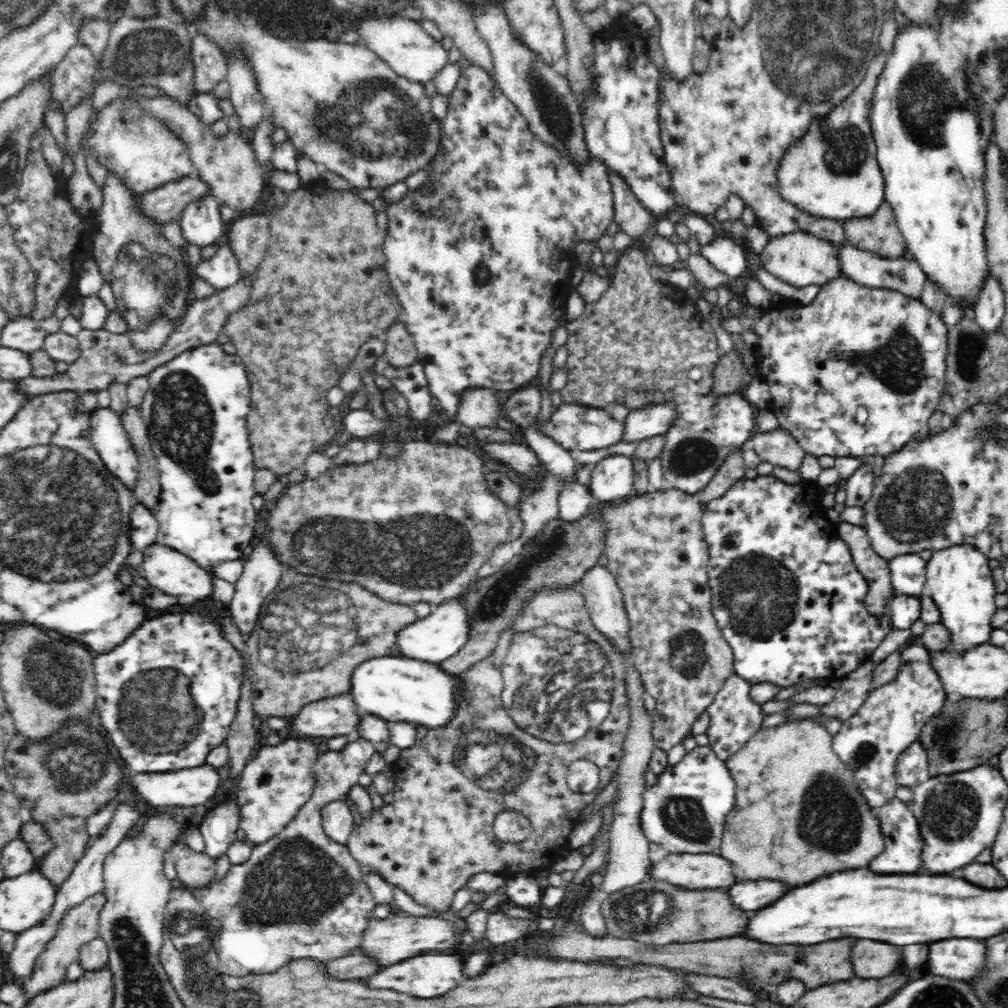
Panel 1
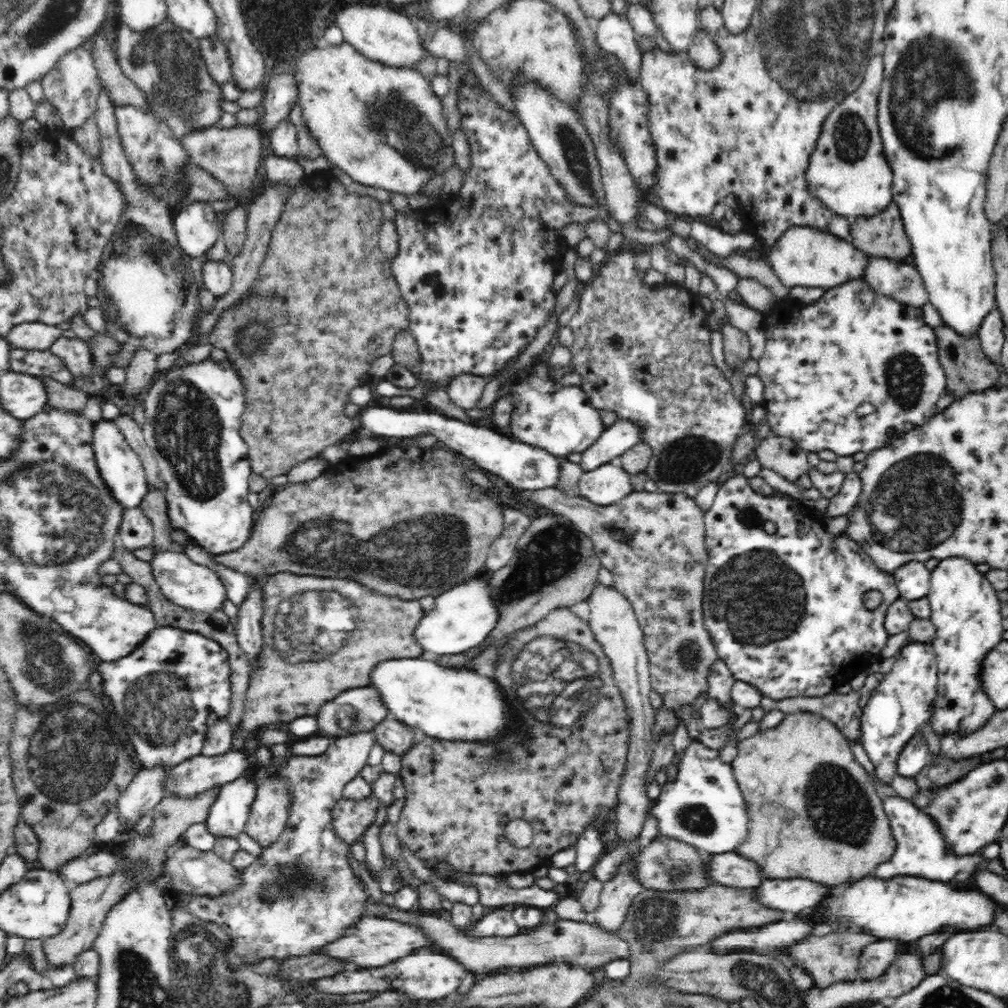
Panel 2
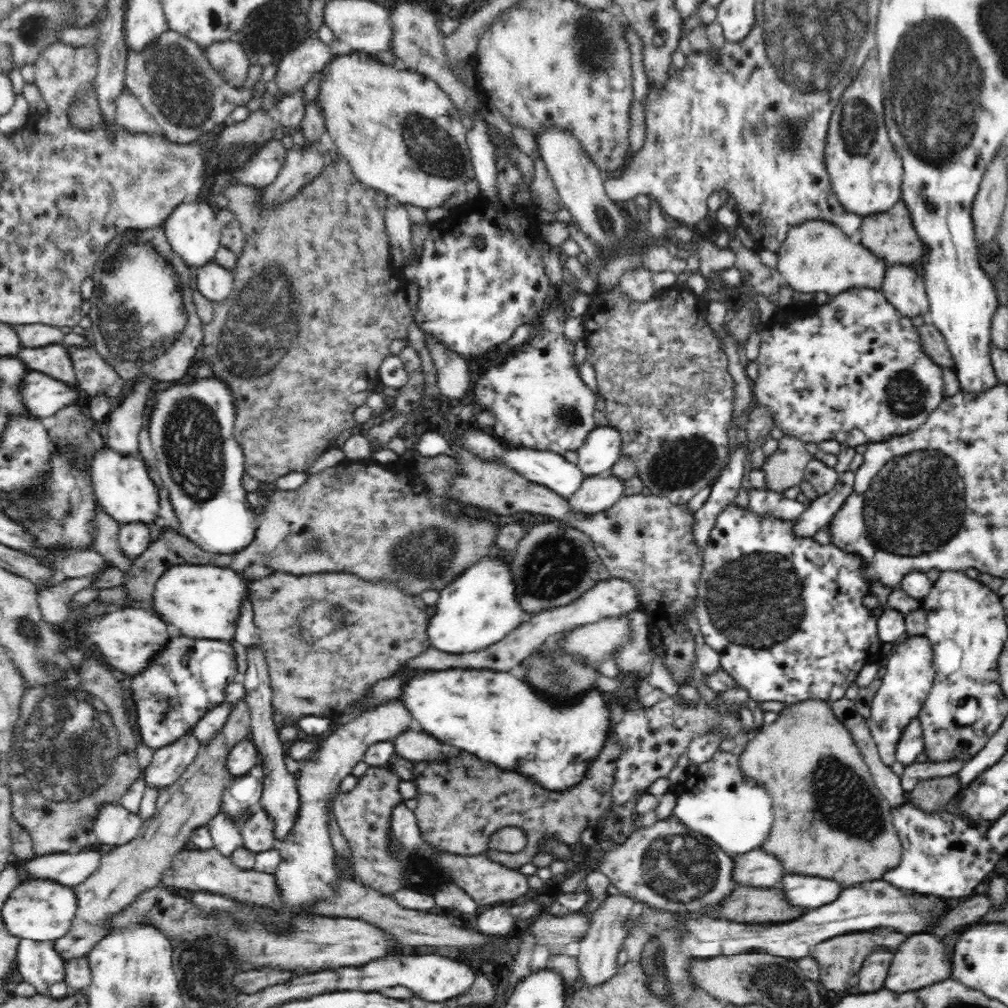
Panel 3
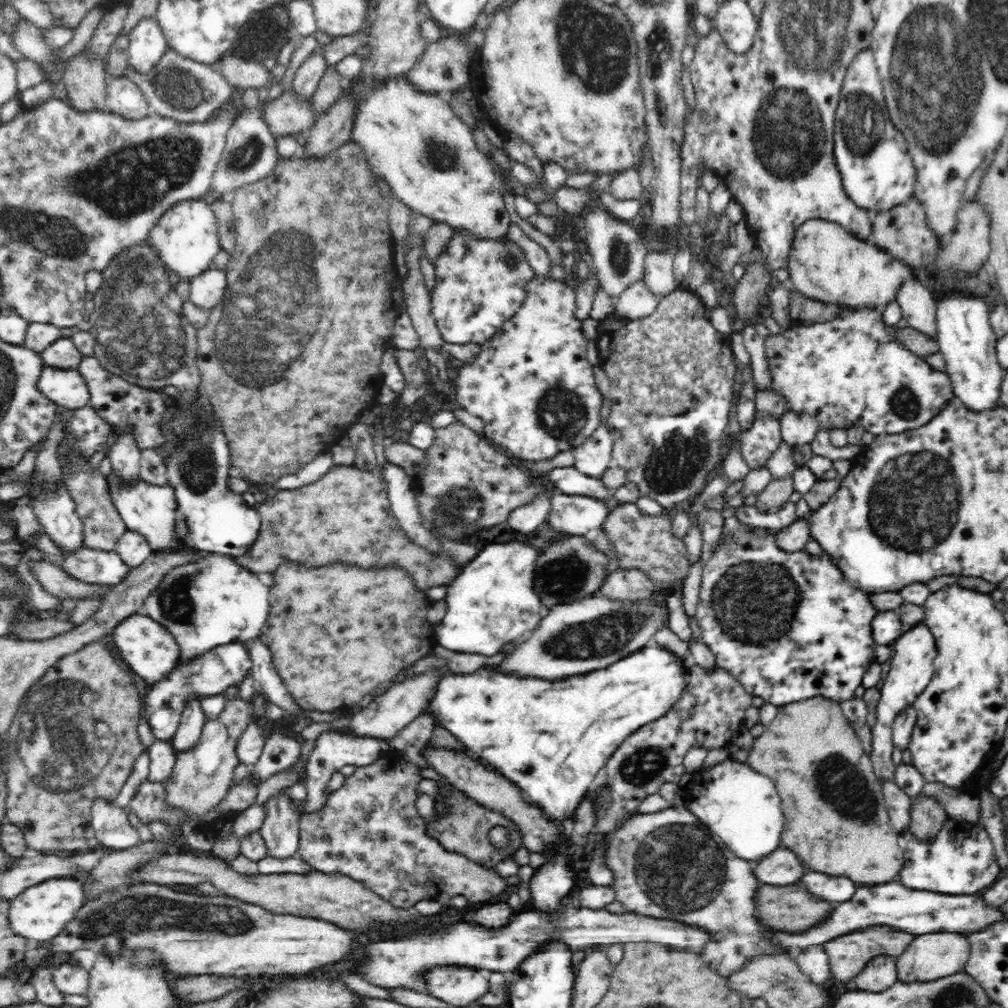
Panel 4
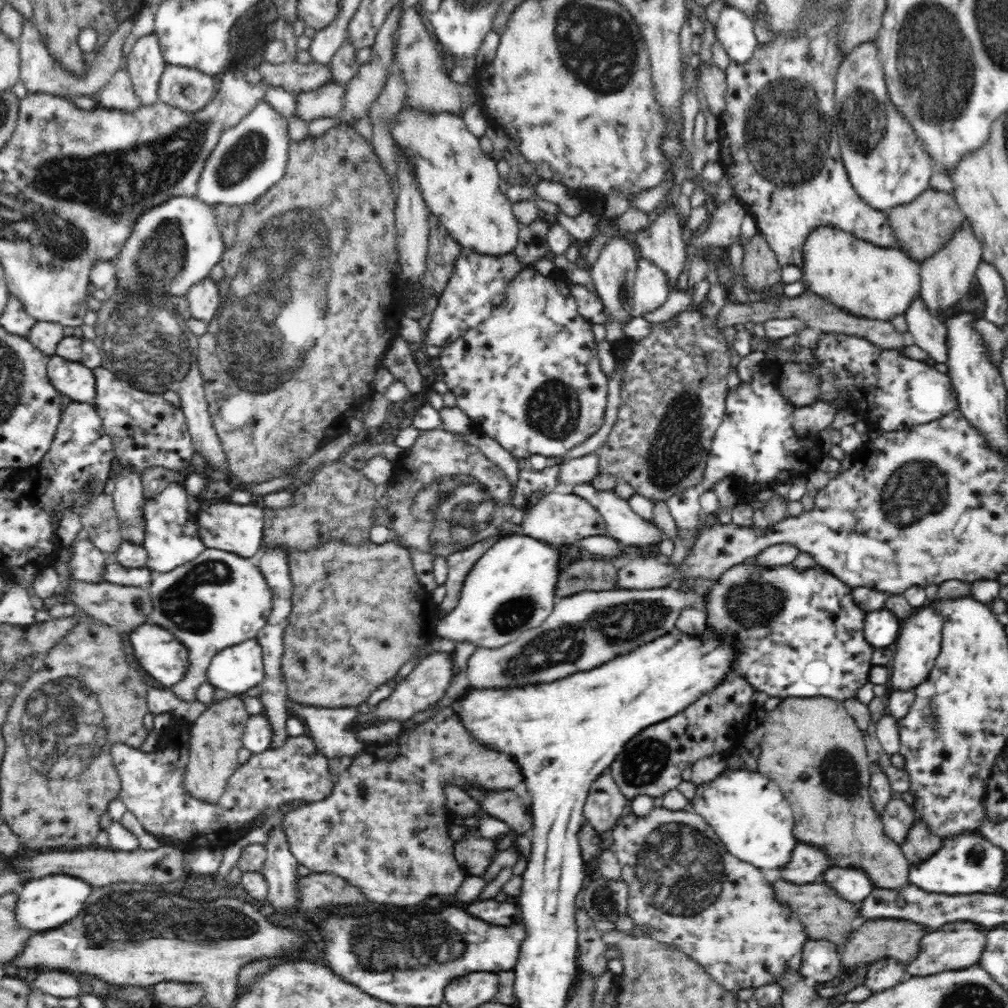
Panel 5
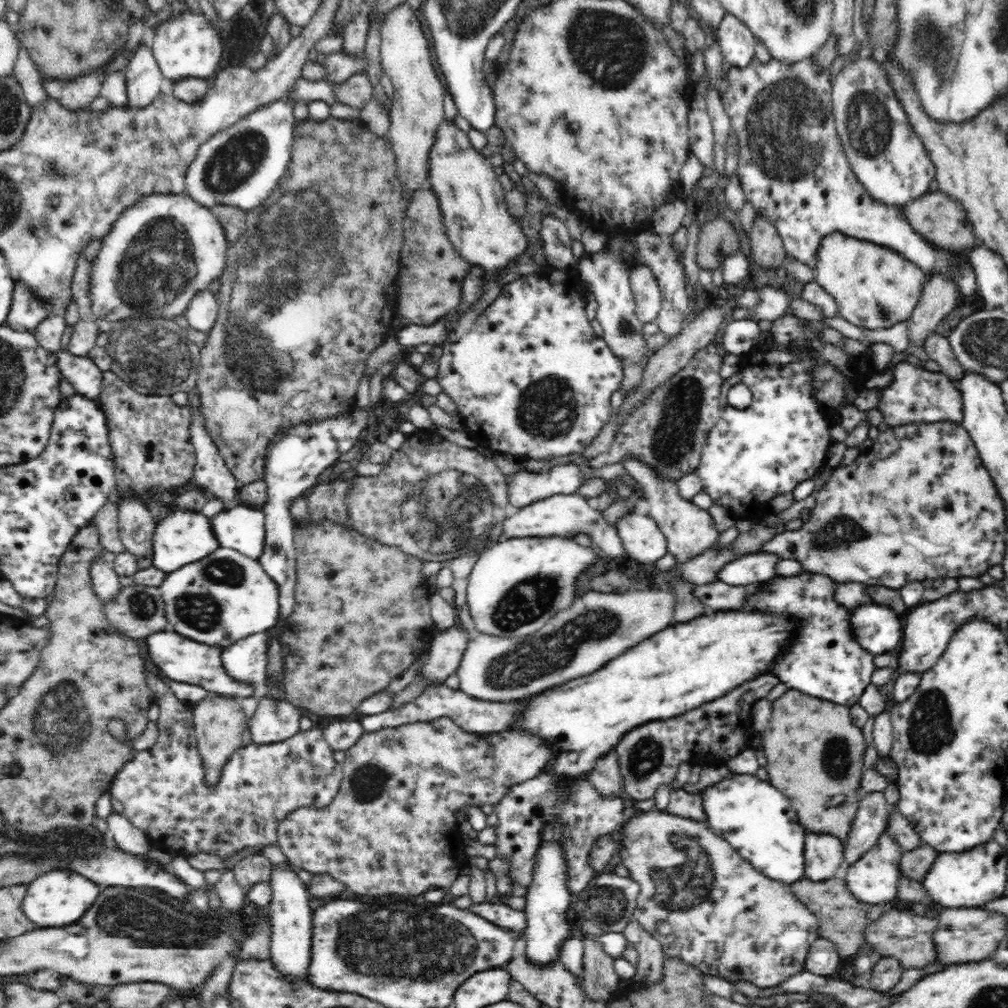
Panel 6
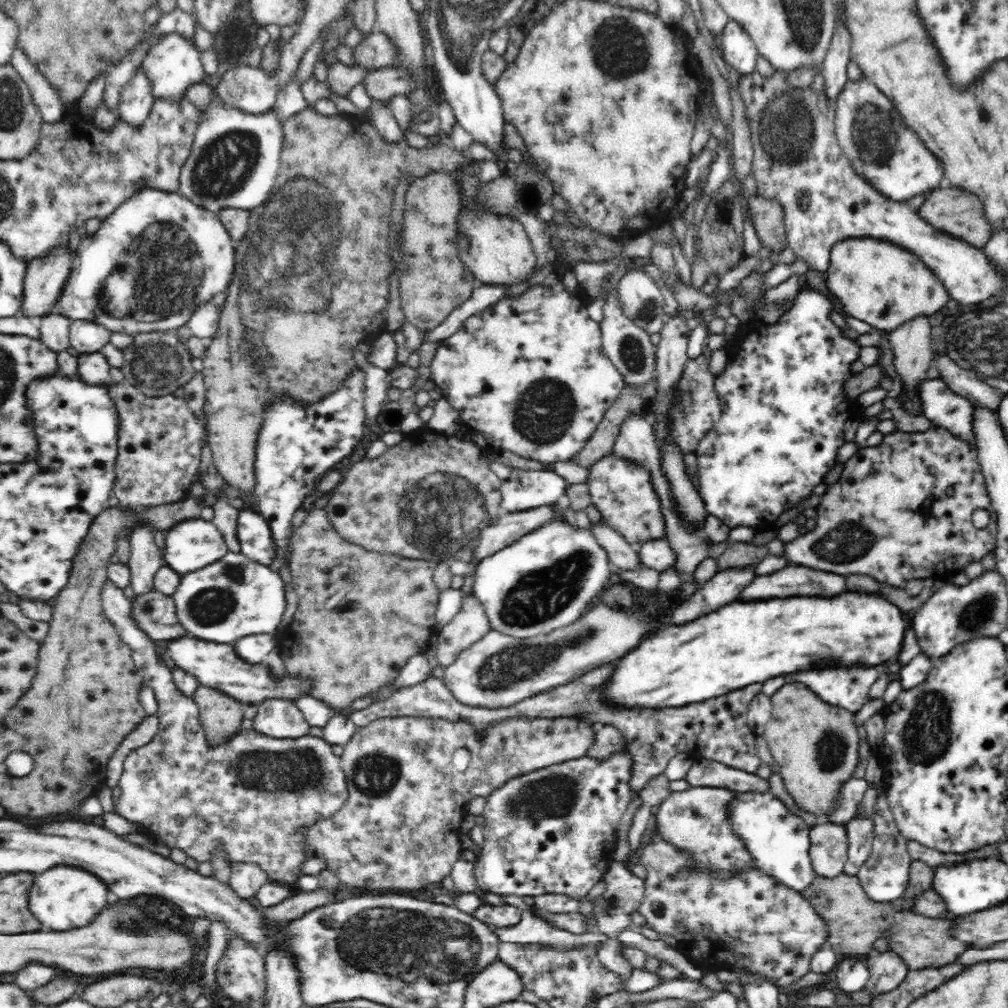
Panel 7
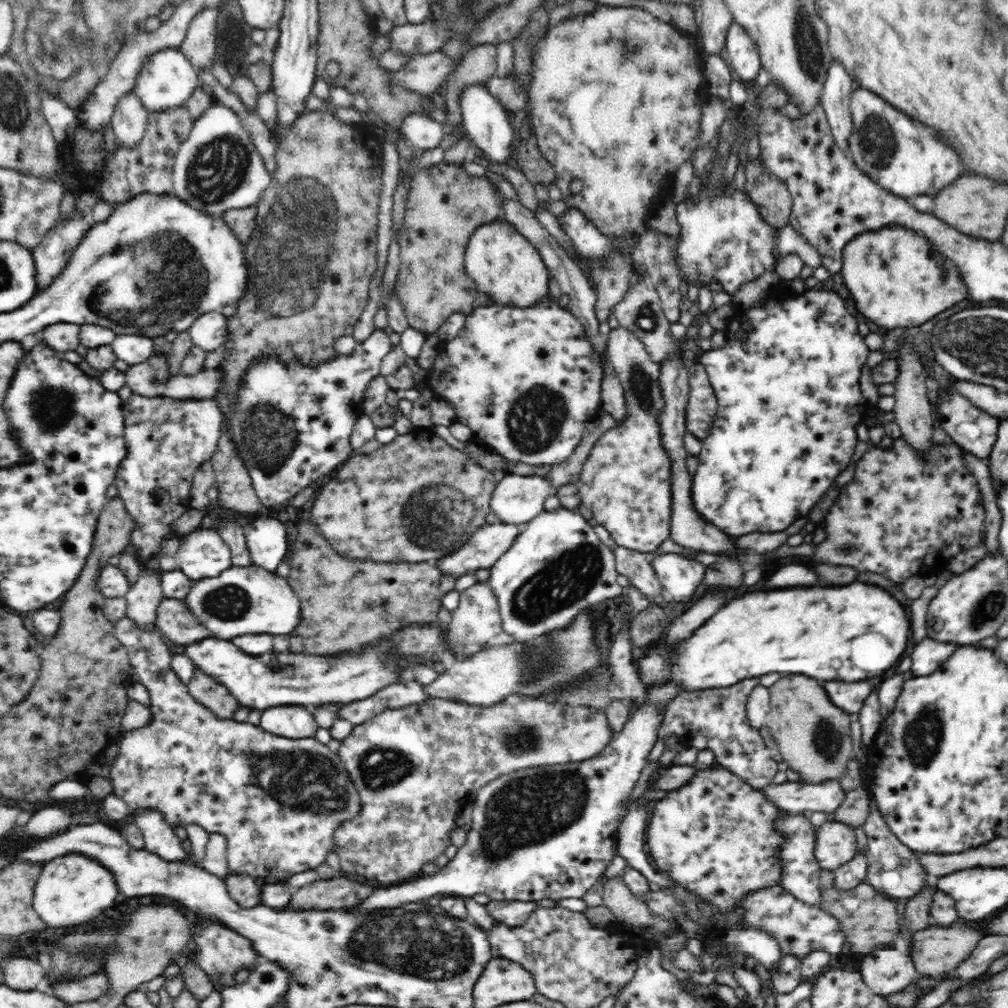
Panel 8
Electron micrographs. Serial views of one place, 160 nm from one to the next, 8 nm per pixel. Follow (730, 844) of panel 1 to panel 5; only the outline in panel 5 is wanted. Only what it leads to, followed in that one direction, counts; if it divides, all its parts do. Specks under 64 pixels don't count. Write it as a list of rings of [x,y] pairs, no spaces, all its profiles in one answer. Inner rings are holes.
[[[788,697],[769,712],[765,723],[766,733],[762,736],[761,754],[757,758],[757,771],[766,778],[772,779],[782,790],[793,810],[793,836],[800,842],[819,846],[827,852],[832,866],[856,866],[856,869],[868,872],[870,880],[876,886],[906,886],[910,884],[910,863],[902,854],[900,845],[895,843],[883,829],[883,821],[870,801],[871,764],[867,759],[865,732],[849,716],[842,701],[828,697]],[[808,702],[806,710],[800,712],[800,703]],[[814,703],[814,706],[812,706]],[[818,718],[818,728],[796,728],[796,720]],[[796,742],[798,746],[788,746]],[[792,796],[792,798],[790,798]],[[812,796],[812,802],[810,802]]]

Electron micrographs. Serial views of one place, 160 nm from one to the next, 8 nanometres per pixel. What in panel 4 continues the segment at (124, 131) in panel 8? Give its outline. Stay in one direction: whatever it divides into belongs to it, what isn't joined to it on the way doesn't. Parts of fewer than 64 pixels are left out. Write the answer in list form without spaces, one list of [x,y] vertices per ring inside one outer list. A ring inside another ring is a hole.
[[[154,18],[142,19],[128,37],[129,63],[138,74],[149,73],[168,49],[164,33]]]

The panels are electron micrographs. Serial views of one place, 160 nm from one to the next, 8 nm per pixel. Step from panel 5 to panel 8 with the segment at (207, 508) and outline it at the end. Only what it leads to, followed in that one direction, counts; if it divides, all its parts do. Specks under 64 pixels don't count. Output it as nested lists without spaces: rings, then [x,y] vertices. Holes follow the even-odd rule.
[[[256,516],[248,521],[243,531],[253,564],[276,573],[290,553],[286,526],[279,519],[268,516]]]

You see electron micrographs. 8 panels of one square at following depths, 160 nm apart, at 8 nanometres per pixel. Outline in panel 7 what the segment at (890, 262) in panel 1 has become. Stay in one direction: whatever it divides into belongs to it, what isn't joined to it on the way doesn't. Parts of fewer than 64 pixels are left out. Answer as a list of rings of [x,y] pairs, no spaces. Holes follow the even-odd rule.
[[[947,353],[939,356],[933,364],[938,367],[943,382],[950,390],[967,398],[974,406],[988,407],[992,412],[998,412],[1004,395],[981,381],[976,373],[960,368]]]

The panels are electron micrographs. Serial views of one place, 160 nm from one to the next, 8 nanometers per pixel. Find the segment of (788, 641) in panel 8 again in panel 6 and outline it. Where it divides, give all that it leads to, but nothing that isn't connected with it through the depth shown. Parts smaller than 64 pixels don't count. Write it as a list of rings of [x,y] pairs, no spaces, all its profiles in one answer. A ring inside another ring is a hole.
[[[866,604],[852,610],[856,614],[856,638],[860,647],[876,657],[883,654],[893,654],[900,646],[903,633],[900,616],[878,604]],[[740,610],[716,612],[712,616],[673,624],[610,660],[600,670],[562,683],[562,686],[556,686],[554,690],[528,700],[528,708],[516,728],[524,728],[544,738],[556,752],[556,756],[544,770],[568,780],[582,778],[587,776],[592,766],[612,746],[623,742],[626,732],[651,721],[681,716],[686,711],[712,702],[748,680],[760,676],[760,670],[764,670],[764,666],[772,662],[772,654],[780,650],[780,638],[784,638],[784,626],[780,626],[780,622],[768,622],[764,614],[740,614]]]

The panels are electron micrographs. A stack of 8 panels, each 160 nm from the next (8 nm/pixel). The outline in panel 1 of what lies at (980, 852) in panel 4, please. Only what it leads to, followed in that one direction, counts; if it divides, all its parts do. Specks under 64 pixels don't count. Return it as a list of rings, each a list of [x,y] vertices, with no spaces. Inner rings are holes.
[[[892,798],[878,810],[877,818],[879,818],[885,846],[884,850],[870,862],[870,870],[878,874],[914,874],[918,870],[925,870],[924,859],[922,859],[924,839],[909,804],[898,798]]]

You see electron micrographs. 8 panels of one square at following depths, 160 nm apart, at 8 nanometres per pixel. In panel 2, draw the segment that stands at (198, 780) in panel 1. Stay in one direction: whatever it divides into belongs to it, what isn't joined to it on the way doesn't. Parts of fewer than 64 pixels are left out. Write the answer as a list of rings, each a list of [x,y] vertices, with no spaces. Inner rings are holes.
[[[230,749],[216,756],[188,758],[173,766],[166,781],[166,794],[194,796],[244,777],[250,762],[245,749]]]

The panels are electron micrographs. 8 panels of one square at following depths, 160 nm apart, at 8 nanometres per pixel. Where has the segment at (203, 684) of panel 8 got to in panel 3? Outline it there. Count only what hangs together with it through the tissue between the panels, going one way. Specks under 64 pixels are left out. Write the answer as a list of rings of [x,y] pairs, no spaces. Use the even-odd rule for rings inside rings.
[[[241,700],[233,705],[228,721],[215,738],[201,744],[196,758],[180,778],[174,784],[158,790],[155,813],[143,821],[136,838],[102,855],[97,872],[73,886],[77,896],[77,911],[68,934],[58,938],[54,946],[62,958],[69,961],[86,957],[96,943],[108,934],[108,918],[135,902],[144,890],[161,885],[160,878],[172,866],[176,854],[184,849],[192,831],[206,827],[221,810],[222,795],[235,779],[228,772],[229,750],[246,739],[248,734],[251,734],[250,711],[246,702]]]

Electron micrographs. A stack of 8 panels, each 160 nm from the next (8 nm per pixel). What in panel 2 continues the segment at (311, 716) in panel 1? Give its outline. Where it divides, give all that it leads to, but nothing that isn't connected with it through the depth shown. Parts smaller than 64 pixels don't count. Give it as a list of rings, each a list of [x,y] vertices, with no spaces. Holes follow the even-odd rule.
[[[370,684],[341,692],[318,711],[318,727],[336,738],[374,729],[387,719],[387,706]]]

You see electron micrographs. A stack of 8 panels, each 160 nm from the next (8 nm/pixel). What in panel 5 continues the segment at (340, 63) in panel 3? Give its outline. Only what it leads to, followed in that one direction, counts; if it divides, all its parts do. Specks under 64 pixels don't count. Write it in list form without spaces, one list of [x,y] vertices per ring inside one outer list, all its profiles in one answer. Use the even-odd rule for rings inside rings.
[[[402,107],[393,123],[392,137],[398,150],[404,150],[413,163],[417,186],[429,212],[439,218],[439,222],[458,245],[488,256],[504,256],[515,252],[521,224],[512,212],[512,201],[500,183],[496,161],[483,152],[479,138],[472,136],[460,116],[443,112],[428,116],[423,112],[405,111]]]

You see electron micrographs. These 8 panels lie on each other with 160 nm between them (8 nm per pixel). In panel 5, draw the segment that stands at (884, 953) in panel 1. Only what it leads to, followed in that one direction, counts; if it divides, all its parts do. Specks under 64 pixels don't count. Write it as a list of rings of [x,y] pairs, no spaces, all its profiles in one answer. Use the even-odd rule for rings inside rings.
[[[892,958],[878,959],[870,964],[865,978],[865,986],[875,993],[888,990],[901,982],[906,982],[910,974],[904,974],[904,966]]]

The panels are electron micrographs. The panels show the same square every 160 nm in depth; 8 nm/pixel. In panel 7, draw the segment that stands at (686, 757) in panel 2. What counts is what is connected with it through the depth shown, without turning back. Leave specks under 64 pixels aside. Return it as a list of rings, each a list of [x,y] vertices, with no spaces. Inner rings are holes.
[[[736,792],[729,814],[733,820],[731,828],[746,843],[759,870],[800,894],[818,877],[809,857],[811,827],[800,816],[793,815],[778,797],[772,793]]]

